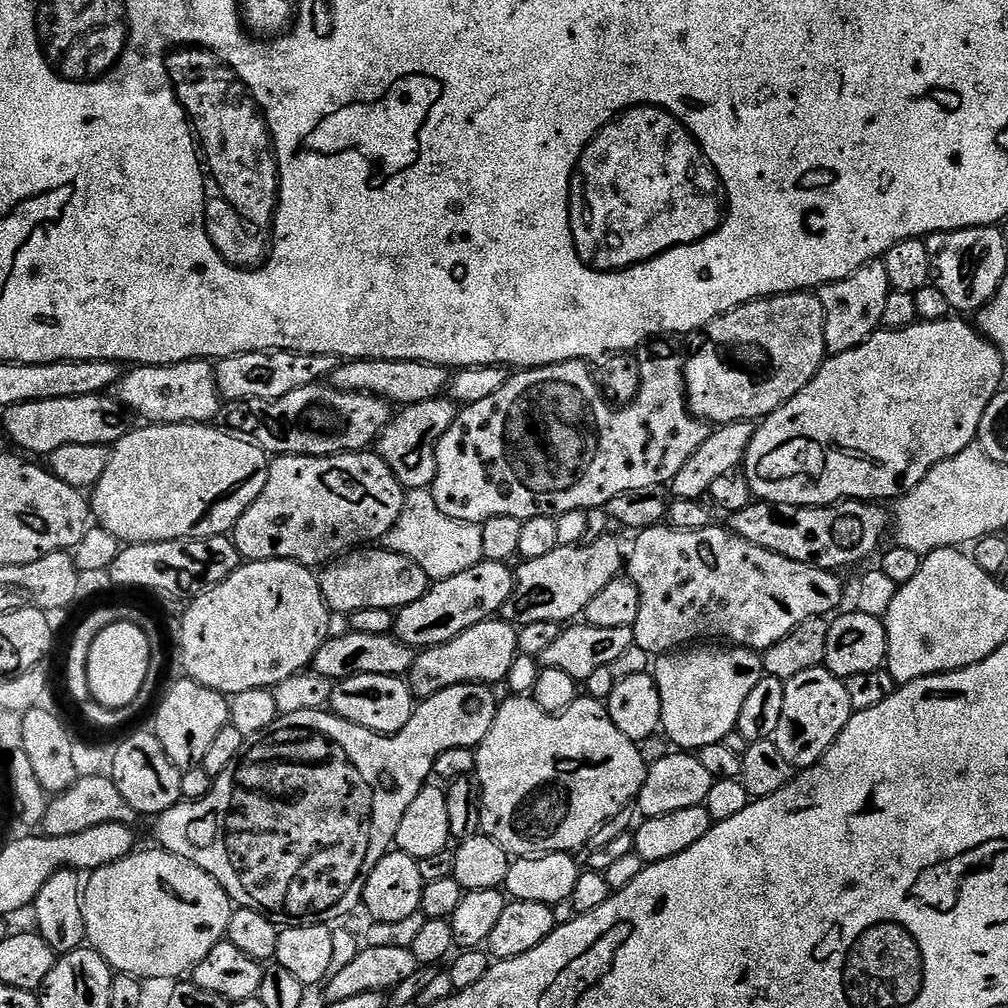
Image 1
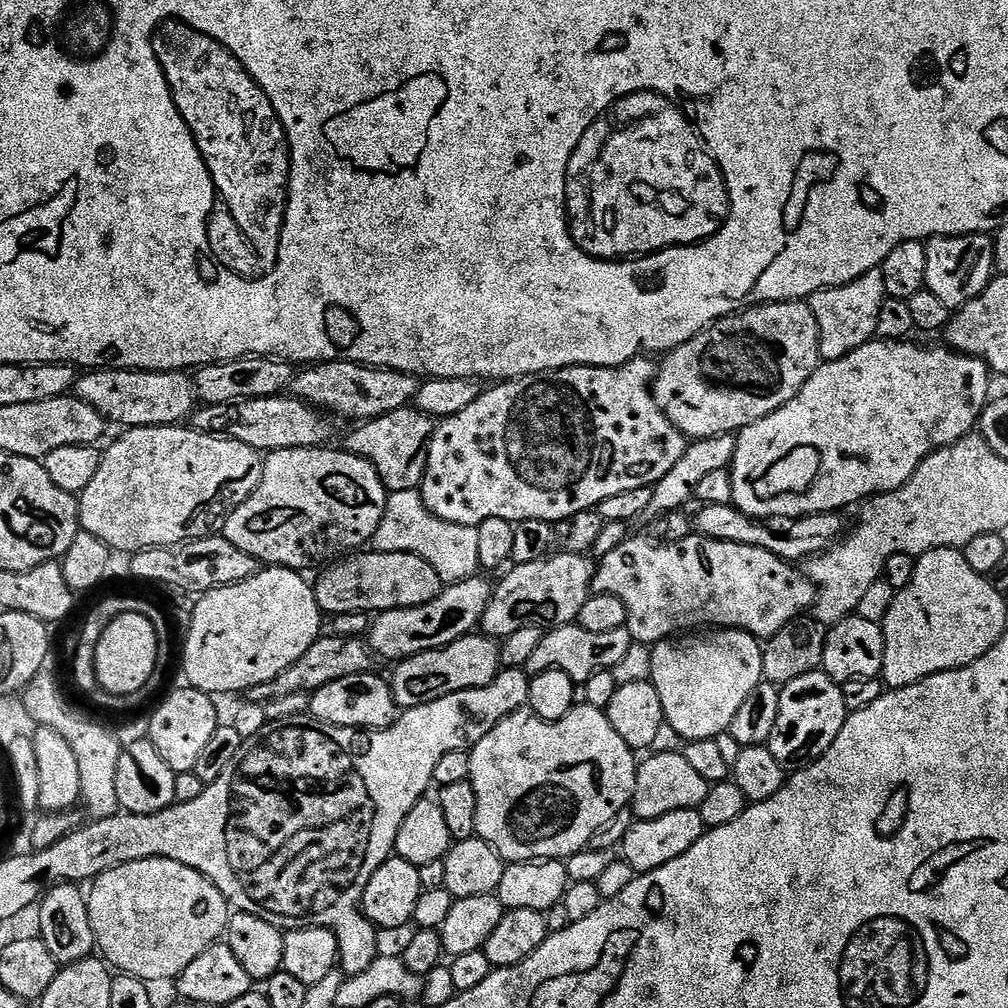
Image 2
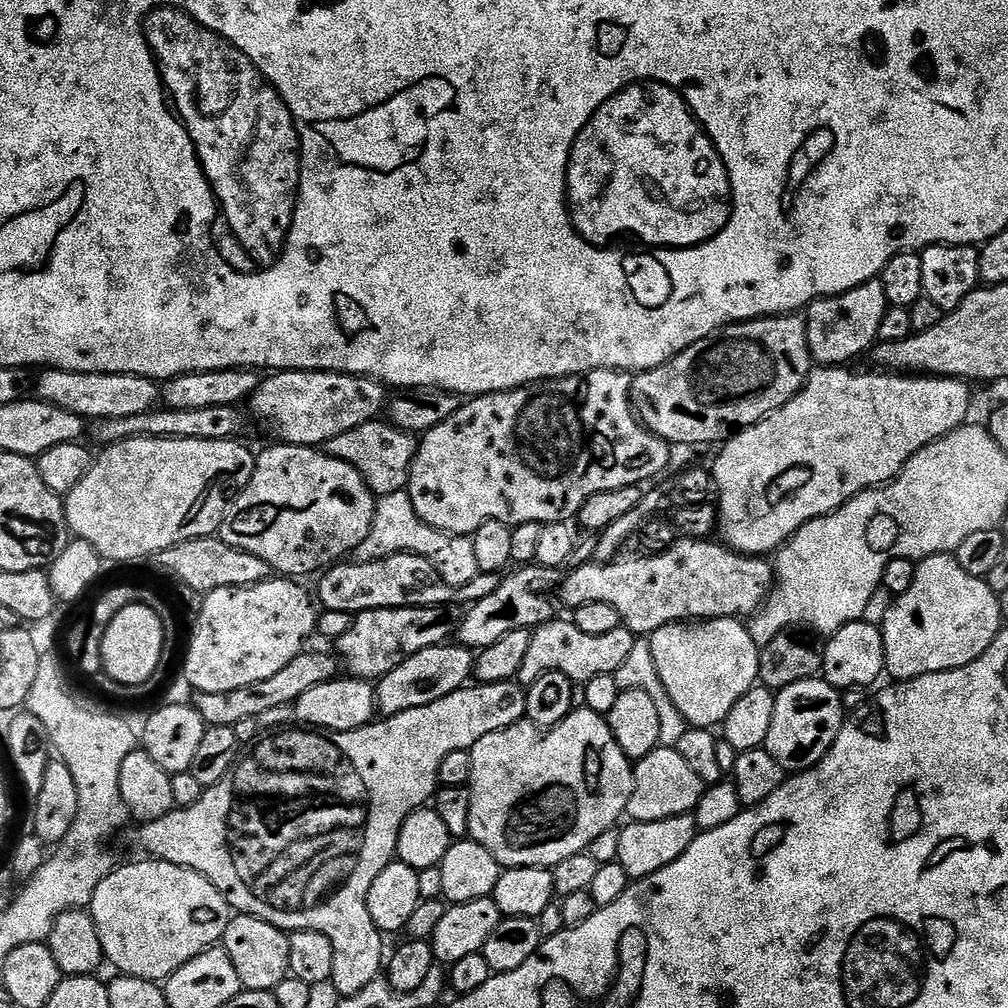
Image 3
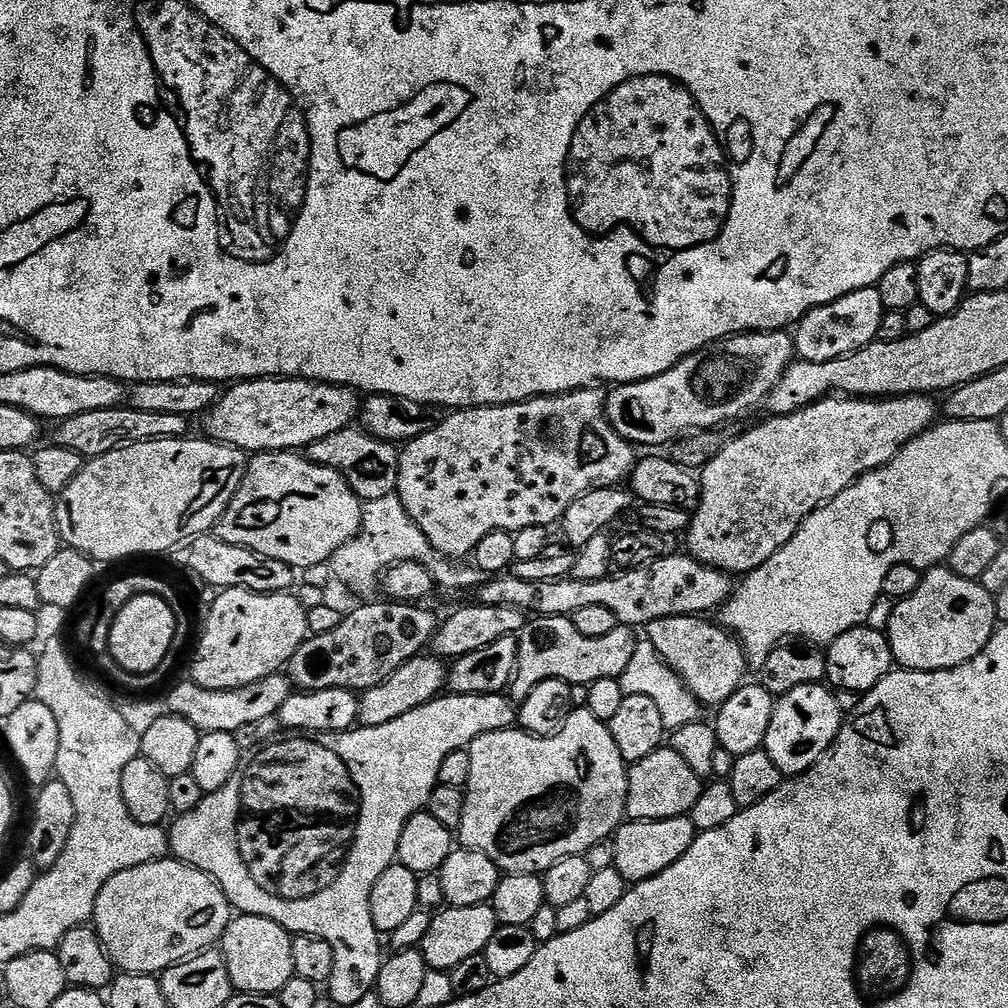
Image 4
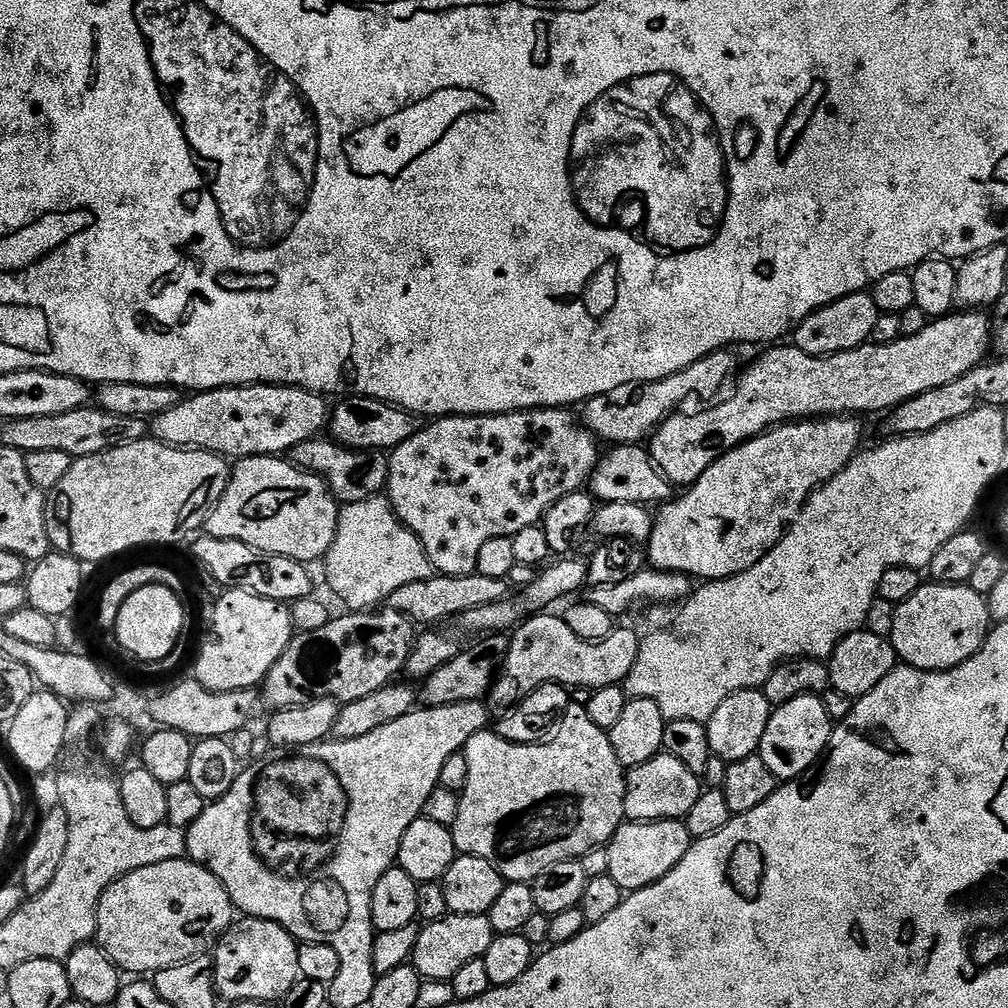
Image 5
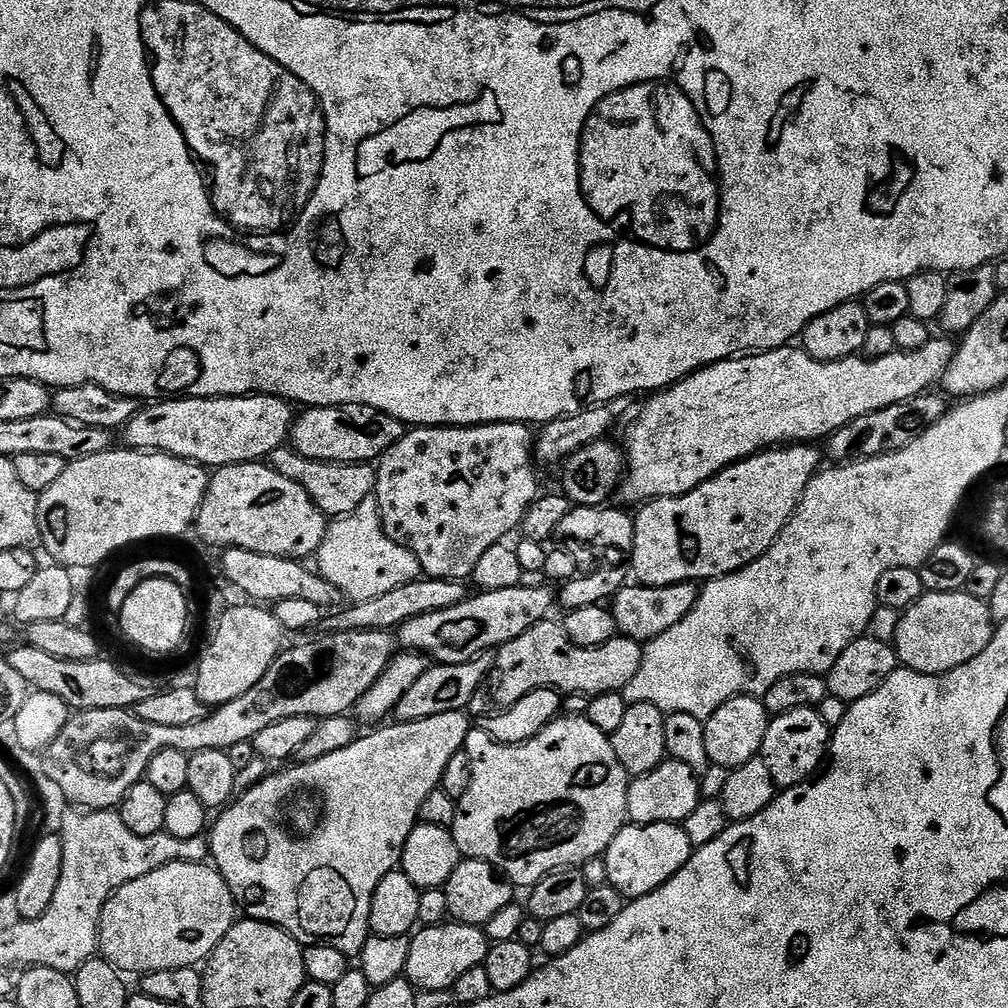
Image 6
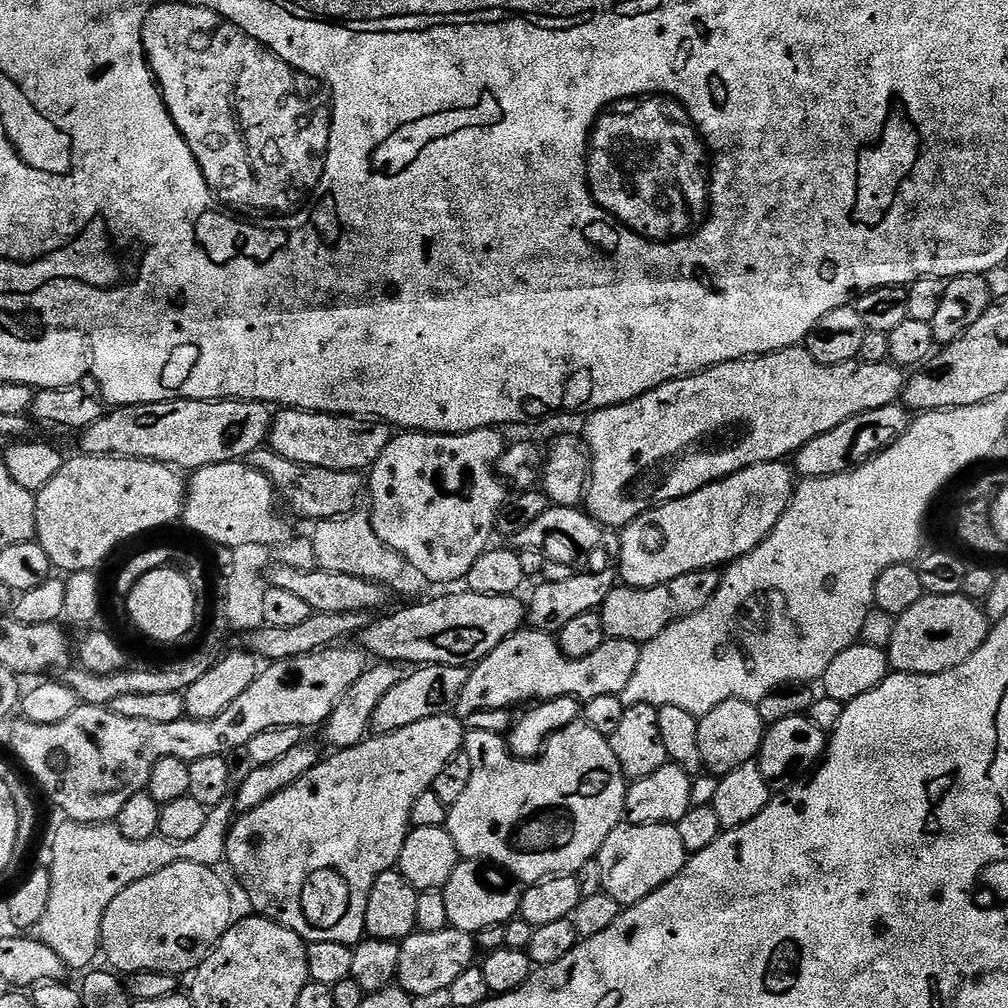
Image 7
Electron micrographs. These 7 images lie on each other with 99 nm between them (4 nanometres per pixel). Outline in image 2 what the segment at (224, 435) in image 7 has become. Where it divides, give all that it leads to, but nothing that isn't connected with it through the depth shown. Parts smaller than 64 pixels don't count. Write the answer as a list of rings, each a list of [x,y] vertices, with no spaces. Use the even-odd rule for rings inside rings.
[[[326,360],[297,371],[293,375],[290,392],[296,399],[306,401],[325,414],[336,418],[345,416],[351,422],[363,422],[409,407],[415,401],[420,385],[417,377],[389,368],[373,368],[349,360]]]

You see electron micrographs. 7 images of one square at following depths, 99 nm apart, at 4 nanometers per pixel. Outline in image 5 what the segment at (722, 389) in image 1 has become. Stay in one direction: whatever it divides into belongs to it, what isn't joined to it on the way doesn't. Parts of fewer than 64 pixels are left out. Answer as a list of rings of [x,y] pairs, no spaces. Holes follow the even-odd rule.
[[[721,350],[694,362],[681,372],[670,374],[661,380],[655,380],[652,384],[641,384],[635,389],[633,396],[625,400],[616,400],[615,395],[595,396],[585,400],[582,405],[582,423],[597,441],[608,446],[617,444],[643,445],[651,437],[652,433],[660,427],[660,423],[677,411],[679,404],[687,402],[691,396],[712,396],[728,379],[737,371],[736,360],[733,353]]]

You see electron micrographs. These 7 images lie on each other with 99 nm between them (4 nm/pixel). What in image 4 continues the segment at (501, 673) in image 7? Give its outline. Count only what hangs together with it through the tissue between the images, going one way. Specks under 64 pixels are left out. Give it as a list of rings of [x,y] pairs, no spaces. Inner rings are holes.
[[[538,616],[529,619],[518,634],[518,662],[512,676],[510,696],[521,702],[535,687],[548,679],[564,680],[568,685],[593,684],[602,678],[619,678],[626,670],[638,643],[633,629],[618,626],[606,638],[586,638],[566,616]]]

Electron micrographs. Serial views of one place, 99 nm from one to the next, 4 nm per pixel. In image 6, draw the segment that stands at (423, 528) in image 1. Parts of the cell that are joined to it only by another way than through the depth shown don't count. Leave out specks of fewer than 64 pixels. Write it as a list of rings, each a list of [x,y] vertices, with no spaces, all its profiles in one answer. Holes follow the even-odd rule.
[[[375,495],[361,502],[358,510],[335,517],[325,530],[320,549],[315,554],[320,576],[333,584],[341,597],[349,596],[347,599],[352,602],[379,598],[381,594],[406,586],[406,582],[421,579],[422,576],[418,558],[386,534]]]

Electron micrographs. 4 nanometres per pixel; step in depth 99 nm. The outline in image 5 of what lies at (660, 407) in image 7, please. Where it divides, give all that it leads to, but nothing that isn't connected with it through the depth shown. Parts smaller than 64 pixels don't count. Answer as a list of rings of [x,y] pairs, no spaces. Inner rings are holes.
[[[956,310],[951,314],[933,319],[922,330],[922,334],[901,336],[889,344],[864,344],[849,352],[839,352],[833,356],[811,356],[795,346],[772,346],[764,352],[744,373],[741,371],[740,385],[729,400],[700,412],[697,416],[673,414],[660,423],[660,427],[650,437],[650,455],[661,474],[674,486],[691,486],[696,483],[712,463],[725,452],[734,450],[738,445],[761,436],[770,428],[798,420],[810,420],[841,414],[860,414],[856,412],[881,412],[898,407],[926,390],[946,386],[954,378],[962,378],[971,368],[985,363],[992,343],[992,326],[989,317],[980,310]]]

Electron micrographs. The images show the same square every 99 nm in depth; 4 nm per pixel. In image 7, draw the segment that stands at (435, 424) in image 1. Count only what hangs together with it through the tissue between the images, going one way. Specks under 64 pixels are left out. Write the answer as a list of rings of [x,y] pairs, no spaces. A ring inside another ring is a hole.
[[[267,446],[250,453],[246,463],[271,482],[283,507],[285,504],[289,508],[287,511],[293,517],[295,517],[294,515],[301,516],[302,519],[309,520],[309,522],[345,516],[347,512],[353,511],[357,507],[356,499],[359,498],[360,492],[362,496],[361,473],[302,466],[298,462],[290,462],[286,458],[282,458]]]

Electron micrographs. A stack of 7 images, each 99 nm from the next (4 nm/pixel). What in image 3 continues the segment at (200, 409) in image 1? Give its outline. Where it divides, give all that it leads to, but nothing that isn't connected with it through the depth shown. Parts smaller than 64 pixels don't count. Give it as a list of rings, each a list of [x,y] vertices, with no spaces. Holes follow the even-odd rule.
[[[57,368],[41,371],[40,381],[36,384],[35,395],[54,406],[62,406],[74,414],[95,422],[106,418],[130,418],[134,414],[146,414],[161,403],[162,392],[157,381],[147,380],[144,376],[134,374],[102,374],[101,372],[67,372]]]

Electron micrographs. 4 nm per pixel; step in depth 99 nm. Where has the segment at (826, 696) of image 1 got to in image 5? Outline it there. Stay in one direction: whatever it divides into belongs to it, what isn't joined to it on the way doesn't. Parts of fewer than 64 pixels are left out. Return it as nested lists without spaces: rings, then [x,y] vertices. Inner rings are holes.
[[[799,696],[773,711],[766,734],[762,734],[758,755],[766,766],[770,766],[777,781],[798,780],[827,749],[833,727],[834,721],[826,714],[826,706],[820,696]]]

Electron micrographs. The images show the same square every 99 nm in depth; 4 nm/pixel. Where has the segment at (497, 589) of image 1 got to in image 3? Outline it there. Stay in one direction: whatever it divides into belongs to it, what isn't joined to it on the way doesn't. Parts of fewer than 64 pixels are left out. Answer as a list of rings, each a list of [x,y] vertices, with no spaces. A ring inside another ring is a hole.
[[[451,607],[386,608],[362,612],[353,619],[350,630],[335,641],[334,648],[348,668],[347,675],[357,680],[378,682],[406,658],[427,648],[438,648],[457,631],[458,616]]]

